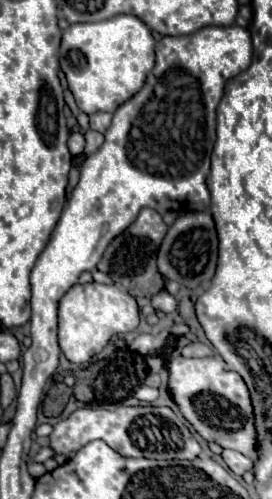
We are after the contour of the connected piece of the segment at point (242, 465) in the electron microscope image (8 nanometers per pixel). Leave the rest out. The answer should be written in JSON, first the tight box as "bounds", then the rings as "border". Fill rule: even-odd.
{"bounds":[222,449,254,475],"border":[[[224,449],[224,451],[222,451],[222,459],[226,461],[226,465],[228,465],[236,475],[244,475],[246,471],[252,471],[252,467],[254,467],[252,459],[248,459],[248,457],[244,457],[242,453],[232,451],[232,449]]]}

